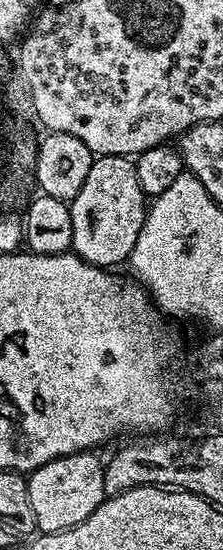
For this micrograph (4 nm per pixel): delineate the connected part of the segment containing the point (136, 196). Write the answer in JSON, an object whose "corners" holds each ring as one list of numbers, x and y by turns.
{"corners":[[104,154,95,157,92,168,88,168,88,176,80,192,69,202,72,212,72,250,84,261,94,266,114,268,117,262,125,263,134,250,136,236,140,236,140,228,144,228,148,196,140,188,140,179,136,177,133,161,124,154]]}

